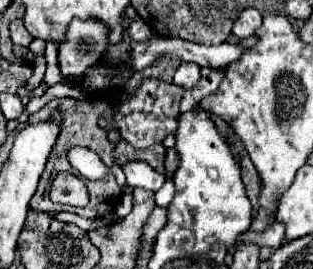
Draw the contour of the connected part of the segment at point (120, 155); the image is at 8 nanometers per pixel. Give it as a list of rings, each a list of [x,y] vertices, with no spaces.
[[[109,90],[109,98],[107,98],[107,96],[105,96],[105,98],[89,98],[89,100],[85,100],[85,102],[75,100],[75,98],[55,98],[55,100],[47,102],[39,112],[35,112],[35,114],[29,116],[27,122],[39,122],[39,120],[47,120],[47,116],[51,116],[51,112],[57,110],[57,108],[59,108],[59,112],[63,114],[63,128],[61,128],[61,134],[59,134],[59,140],[55,142],[55,148],[51,150],[51,156],[49,156],[49,160],[51,160],[51,164],[53,164],[53,172],[59,172],[57,168],[67,170],[67,172],[73,172],[71,164],[67,162],[67,154],[65,154],[65,152],[67,152],[71,146],[85,146],[85,148],[91,148],[93,152],[97,152],[99,158],[105,162],[105,166],[113,166],[115,160],[117,160],[119,164],[125,164],[125,162],[129,162],[129,160],[145,160],[151,168],[155,168],[157,172],[163,174],[165,148],[163,148],[161,144],[151,146],[151,148],[147,148],[147,150],[135,150],[135,148],[131,148],[131,144],[127,144],[125,140],[119,140],[119,142],[115,144],[115,148],[111,148],[111,144],[109,144],[109,140],[107,140],[107,132],[97,126],[97,116],[105,116],[105,118],[111,122],[111,116],[115,116],[115,112],[117,112],[117,108],[119,108],[119,102],[127,100],[127,96],[129,96],[127,92],[121,92],[121,90],[119,90],[119,92],[113,92],[113,90]]]

